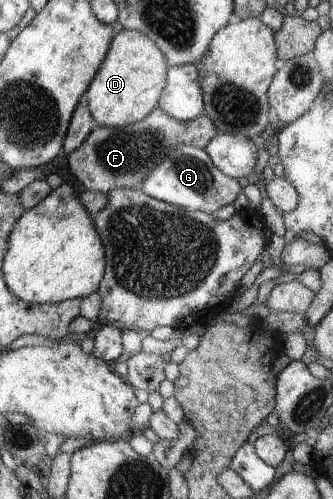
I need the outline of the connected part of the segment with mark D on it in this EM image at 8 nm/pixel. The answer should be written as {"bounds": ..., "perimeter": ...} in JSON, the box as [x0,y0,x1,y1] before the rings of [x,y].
{"bounds":[84,29,168,128],"perimeter":[[[128,29],[116,33],[99,71],[84,92],[93,119],[99,126],[120,128],[147,117],[158,107],[168,69],[163,52],[144,33]]]}

